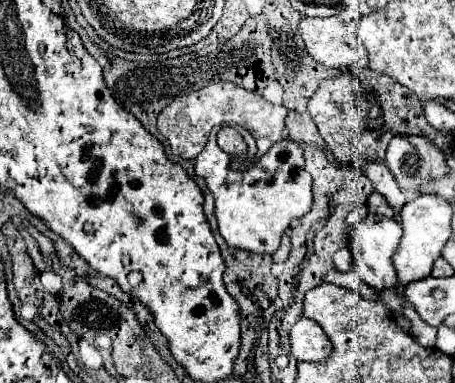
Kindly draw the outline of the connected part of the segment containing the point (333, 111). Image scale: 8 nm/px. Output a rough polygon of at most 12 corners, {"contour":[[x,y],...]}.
{"contour":[[374,71],[324,79],[308,111],[334,157],[382,163],[396,135],[438,131]]}

